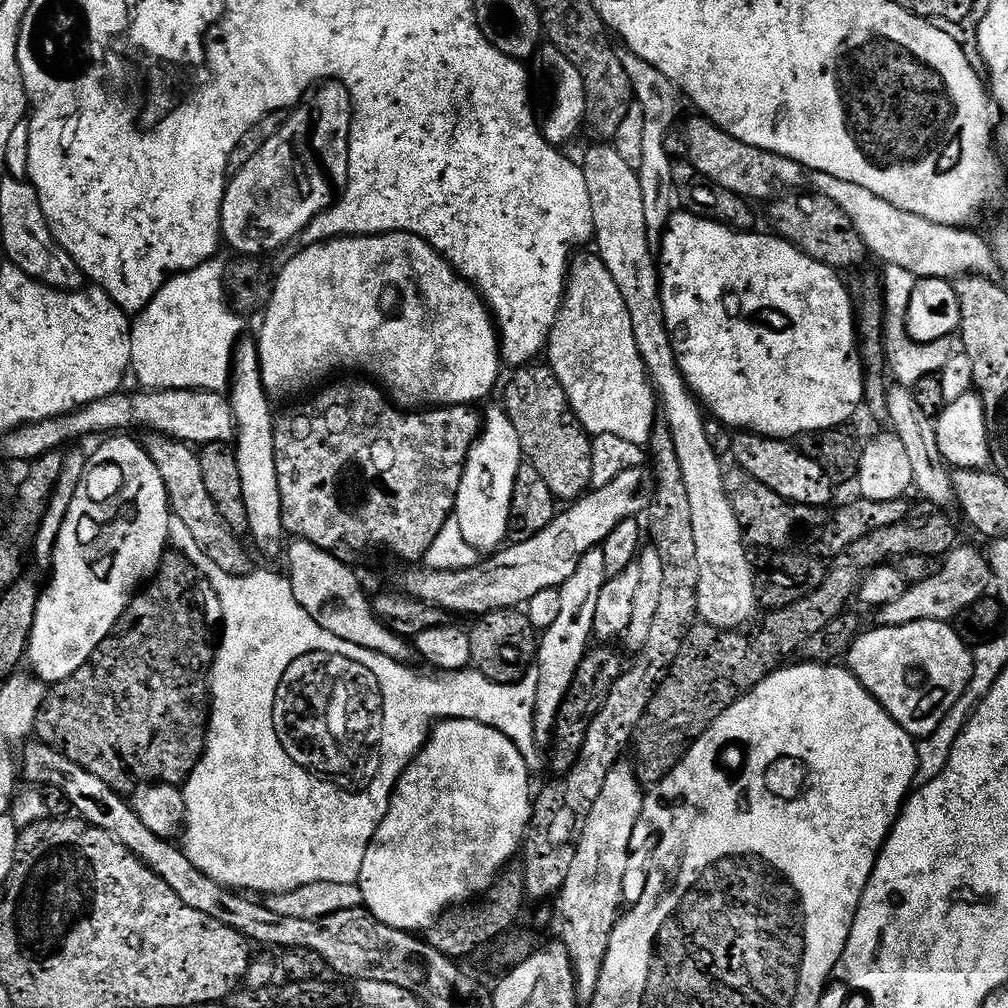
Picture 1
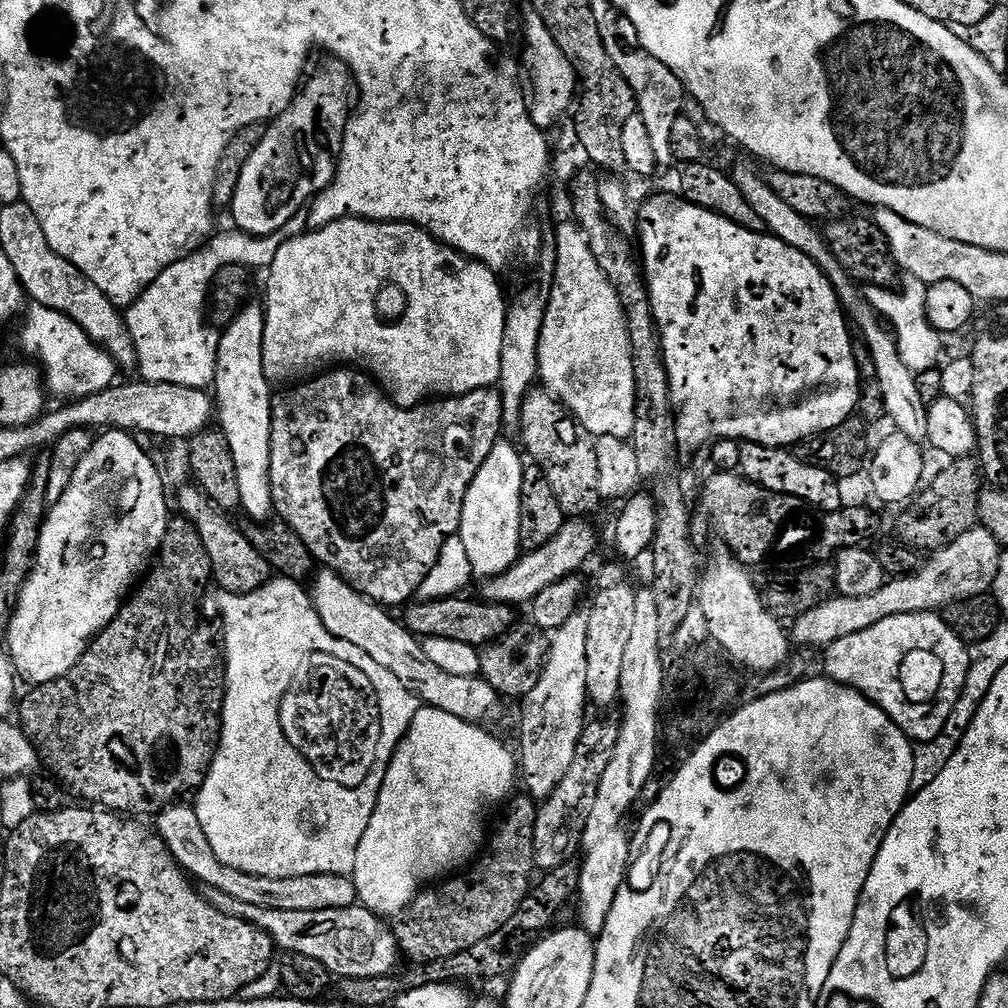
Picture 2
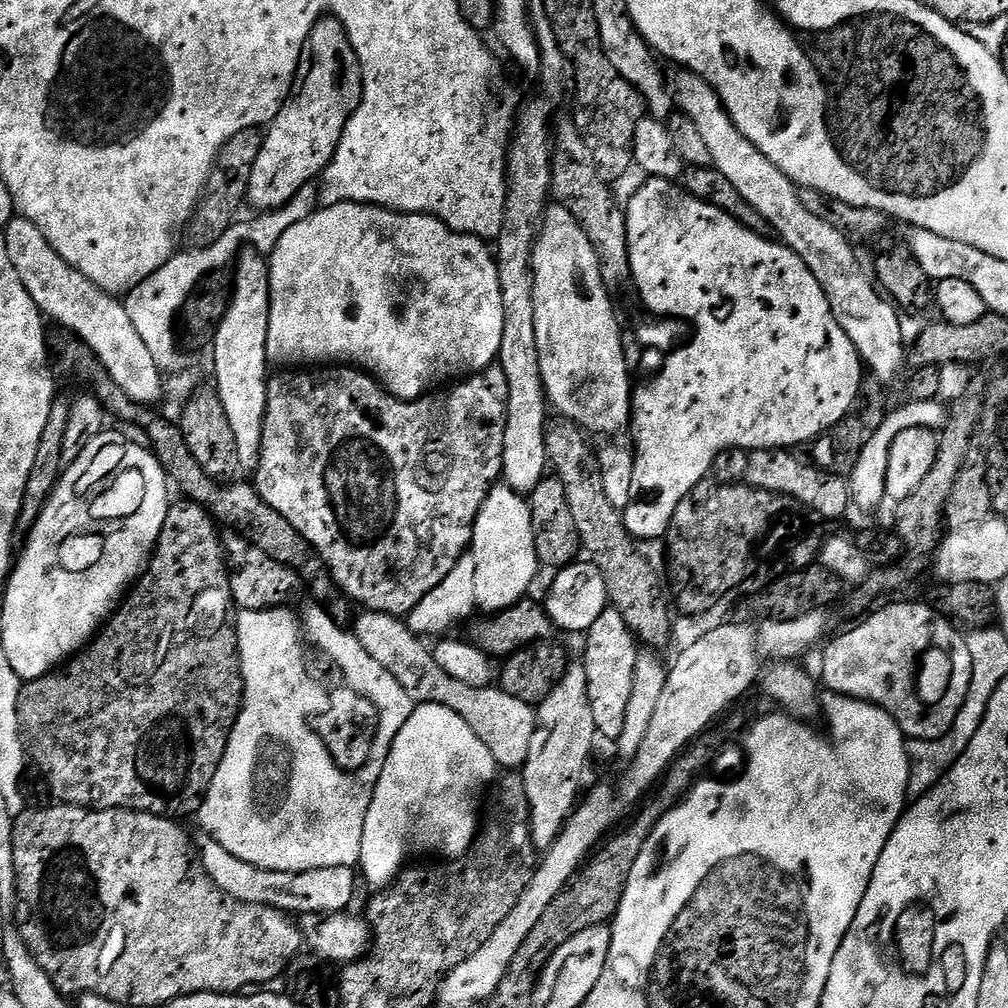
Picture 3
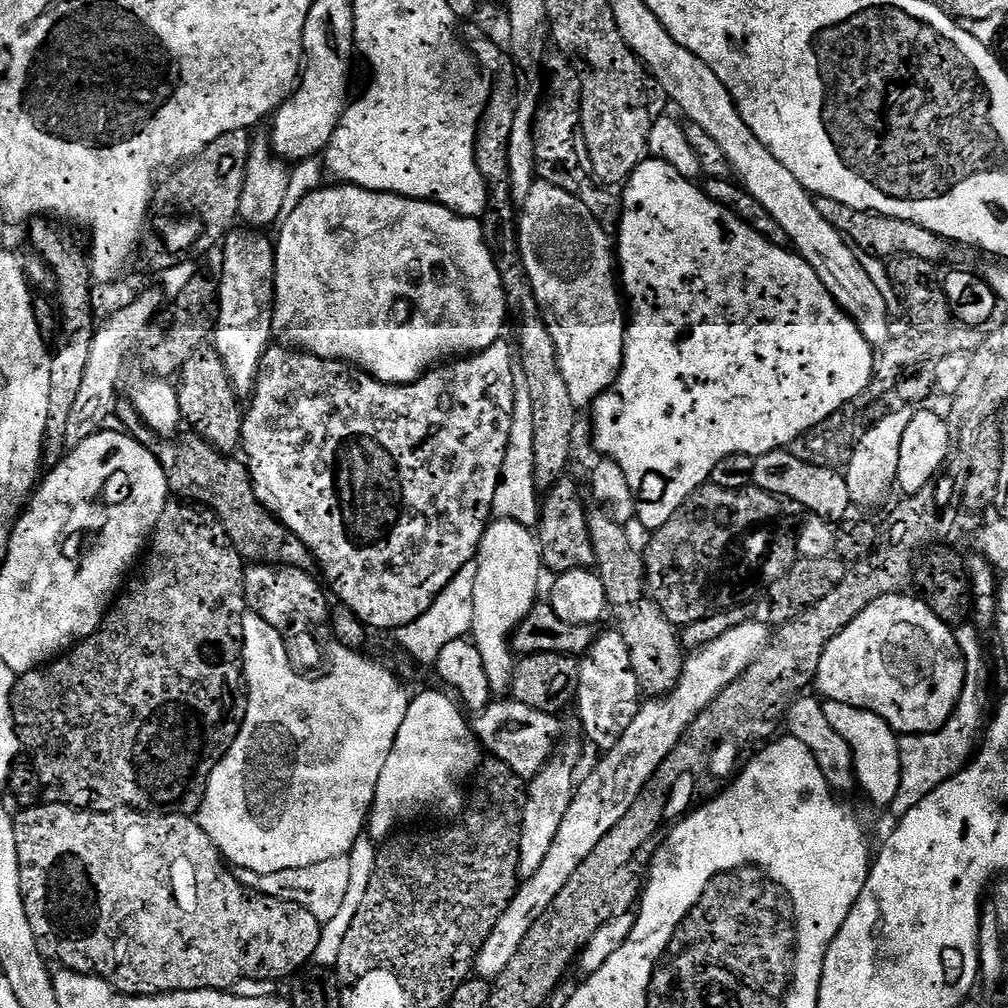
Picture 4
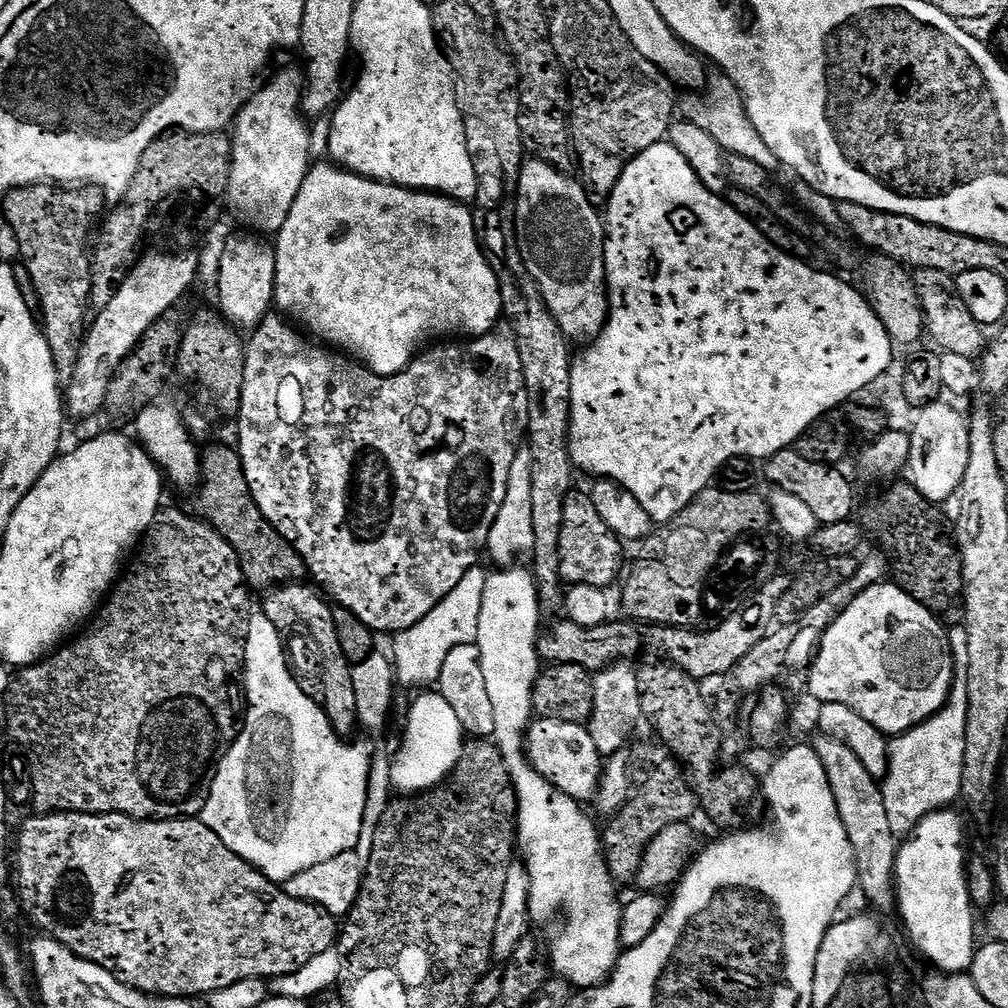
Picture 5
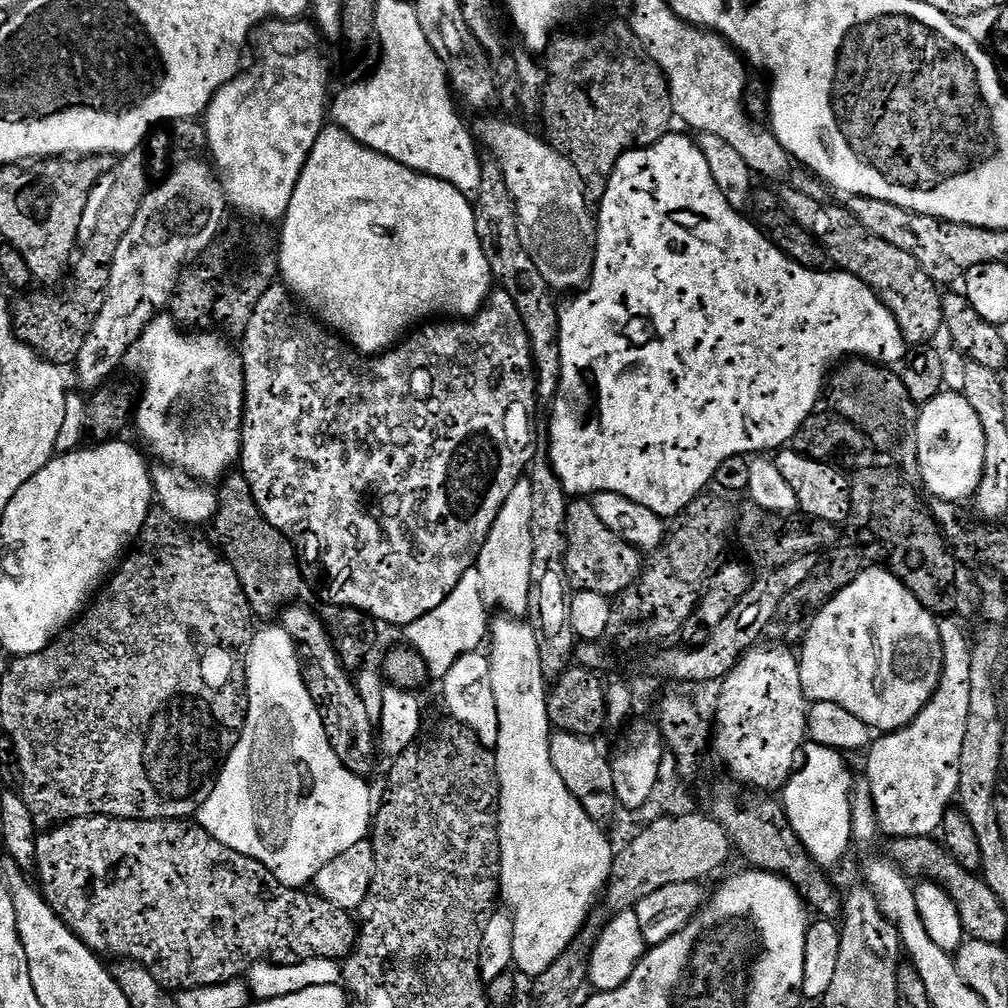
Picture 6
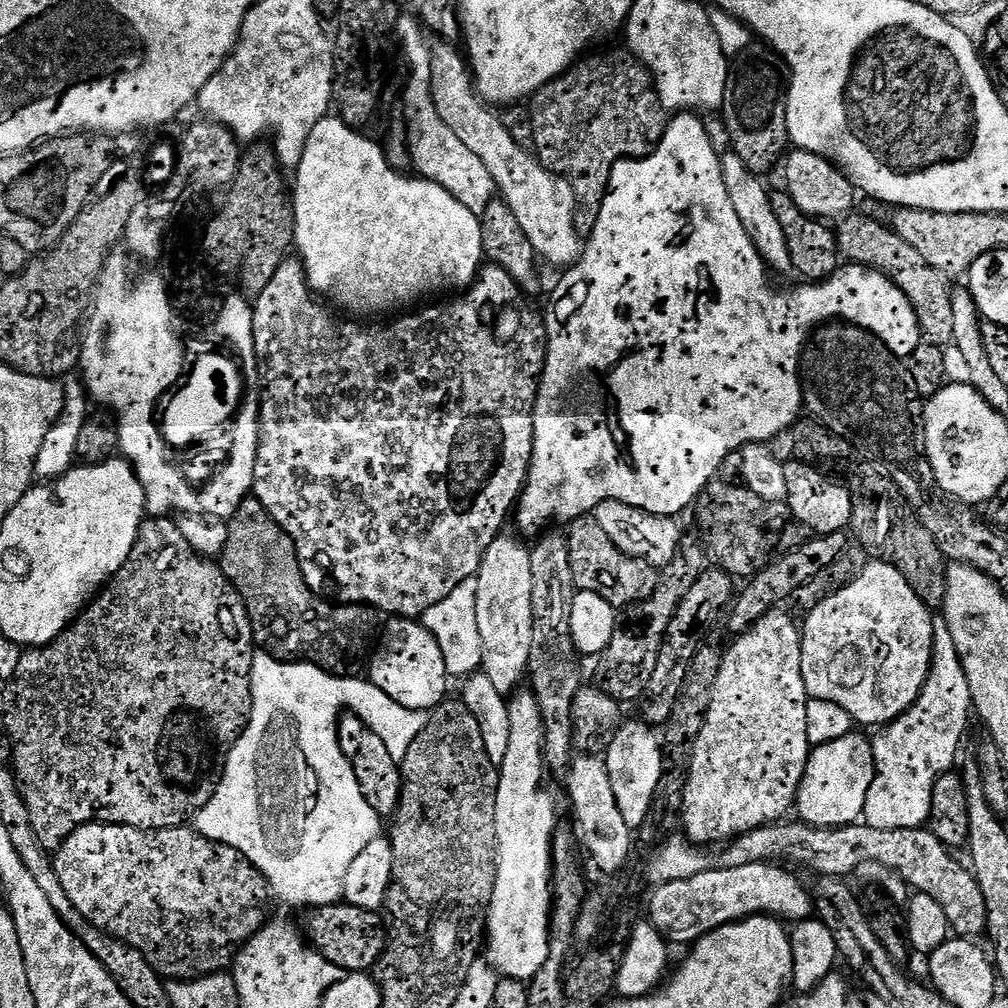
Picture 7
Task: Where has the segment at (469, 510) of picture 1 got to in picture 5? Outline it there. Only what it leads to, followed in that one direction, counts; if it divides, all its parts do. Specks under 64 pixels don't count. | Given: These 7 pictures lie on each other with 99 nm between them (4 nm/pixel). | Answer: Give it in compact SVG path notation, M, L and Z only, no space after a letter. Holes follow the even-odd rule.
M504 566L496 573L491 573L488 576L486 586L482 590L482 614L478 614L478 634L476 635L476 645L480 651L480 665L482 666L482 679L486 681L486 690L490 697L490 703L494 705L494 743L499 748L502 758L508 767L508 773L512 775L512 785L516 791L516 835L518 837L519 847L522 852L525 852L526 863L528 865L528 873L530 874L530 902L528 903L530 909L530 916L533 921L548 920L551 916L556 916L559 912L564 912L564 916L568 921L564 924L564 929L556 936L556 941L552 944L552 964L550 960L550 968L557 977L567 980L571 987L576 990L587 990L595 988L596 985L604 983L605 980L611 976L613 970L616 968L616 962L622 955L622 945L620 942L620 922L622 913L622 904L616 901L616 888L618 889L617 881L613 880L612 873L608 870L608 862L602 851L602 836L598 831L596 832L596 824L583 812L581 801L570 798L560 788L555 788L554 785L548 781L543 772L532 767L532 763L528 761L526 755L526 733L529 724L534 719L532 710L532 688L536 684L537 678L540 677L542 671L542 661L540 655L536 653L536 637L542 631L542 613L540 610L540 599L536 593L536 580L532 577L531 571L527 567L520 568L521 566Z

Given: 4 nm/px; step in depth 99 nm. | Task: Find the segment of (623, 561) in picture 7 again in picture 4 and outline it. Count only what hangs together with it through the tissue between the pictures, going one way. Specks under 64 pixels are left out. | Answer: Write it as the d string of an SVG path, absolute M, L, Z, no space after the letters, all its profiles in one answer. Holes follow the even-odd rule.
M565 474L547 489L546 499L540 510L540 523L538 525L538 543L540 545L540 558L545 569L552 574L578 570L591 569L596 562L594 546L588 529L589 509L584 508L584 500L580 497L580 488L571 480L571 475Z

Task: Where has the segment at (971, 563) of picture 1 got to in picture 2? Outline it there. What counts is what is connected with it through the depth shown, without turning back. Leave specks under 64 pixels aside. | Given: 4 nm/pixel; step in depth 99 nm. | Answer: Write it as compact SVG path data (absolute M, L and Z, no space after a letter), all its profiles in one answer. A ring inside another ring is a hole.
M979 526L971 528L962 538L955 540L950 546L933 552L921 563L920 569L908 576L885 579L883 586L866 597L846 597L835 595L832 599L822 602L814 610L799 616L791 625L790 636L797 645L805 649L827 649L828 645L838 642L838 638L850 638L850 634L858 634L862 630L870 630L882 618L894 618L894 614L914 614L915 612L936 612L948 607L949 604L959 604L965 600L980 598L991 589L992 579L998 574L1001 547L999 542L989 534L985 528Z

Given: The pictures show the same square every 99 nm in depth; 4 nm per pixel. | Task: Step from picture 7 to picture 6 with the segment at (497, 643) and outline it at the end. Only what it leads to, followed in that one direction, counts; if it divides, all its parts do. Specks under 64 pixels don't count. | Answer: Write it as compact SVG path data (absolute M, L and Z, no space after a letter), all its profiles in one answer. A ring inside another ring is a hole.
M522 478L516 483L514 490L510 490L510 498L502 502L502 510L498 510L498 518L494 518L494 526L474 565L482 582L484 605L489 610L501 608L501 613L513 618L528 615L530 566L534 562L534 538L530 538L532 499L534 490L527 478Z

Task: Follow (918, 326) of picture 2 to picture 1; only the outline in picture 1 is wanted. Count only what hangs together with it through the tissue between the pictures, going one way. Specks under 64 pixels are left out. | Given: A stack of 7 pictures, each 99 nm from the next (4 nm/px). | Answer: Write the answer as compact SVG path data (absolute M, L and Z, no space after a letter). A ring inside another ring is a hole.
M887 265L882 274L884 282L884 356L893 381L899 387L911 389L922 378L937 375L954 354L953 341L950 338L936 339L926 344L916 344L911 336L908 311L912 305L912 294L918 278L900 266Z

